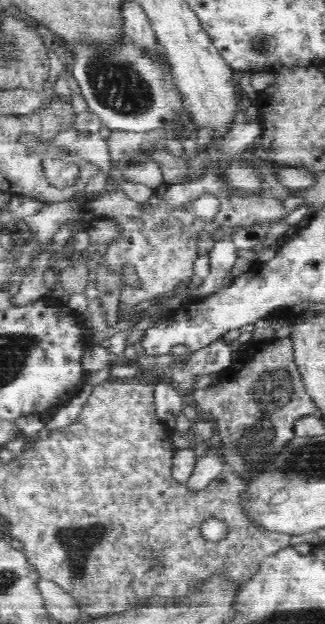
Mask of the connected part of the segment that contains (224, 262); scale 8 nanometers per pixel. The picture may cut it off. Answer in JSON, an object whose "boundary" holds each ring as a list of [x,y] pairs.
{"boundary":[[[224,236],[222,240],[214,240],[214,243],[213,249],[209,252],[211,270],[196,291],[195,298],[197,299],[206,299],[224,291],[236,278],[232,270],[238,258],[238,248],[231,236],[230,238]]]}

